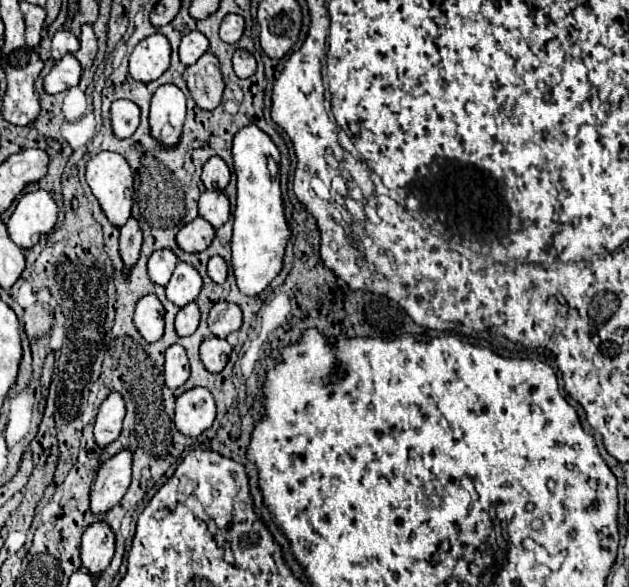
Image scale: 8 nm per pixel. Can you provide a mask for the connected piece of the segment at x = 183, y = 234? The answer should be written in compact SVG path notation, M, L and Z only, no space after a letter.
M197 216L193 222L185 224L179 232L177 232L177 244L181 250L185 252L203 252L211 240L215 236L215 228L205 222L201 216Z

